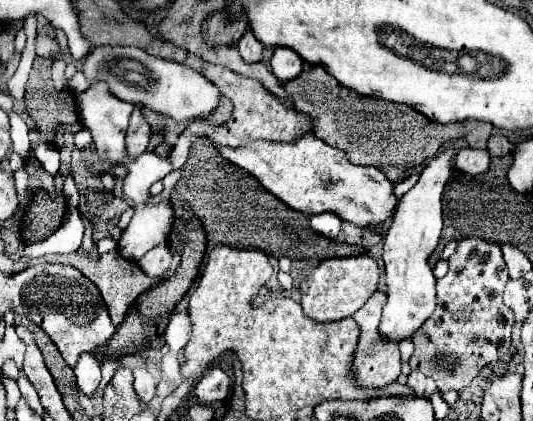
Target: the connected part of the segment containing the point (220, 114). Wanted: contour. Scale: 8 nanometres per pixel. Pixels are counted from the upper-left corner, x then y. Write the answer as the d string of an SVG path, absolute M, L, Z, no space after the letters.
M222 96L220 100L220 105L216 111L212 114L213 119L215 119L216 124L224 124L231 117L233 112L233 104L231 101Z

